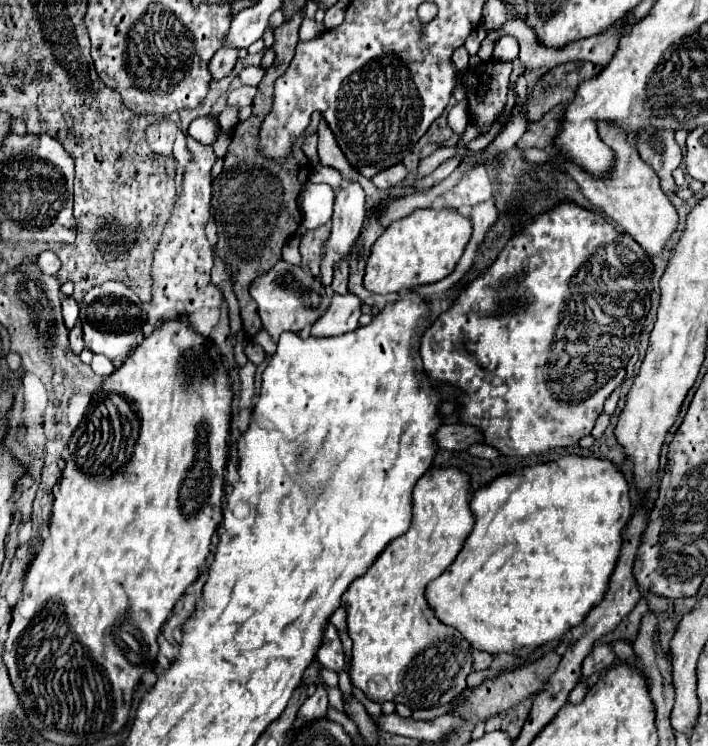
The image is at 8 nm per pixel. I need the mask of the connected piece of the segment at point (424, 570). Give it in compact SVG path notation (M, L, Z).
M432 467L426 471L414 487L412 527L402 537L390 541L376 557L376 563L372 563L364 575L354 579L342 597L342 607L348 613L348 633L354 643L350 679L370 701L394 701L410 707L412 711L432 709L450 703L466 687L466 677L472 671L470 643L466 643L460 631L454 631L434 615L424 589L450 567L462 549L462 543L474 529L476 519L470 511L470 489L470 475L458 467Z

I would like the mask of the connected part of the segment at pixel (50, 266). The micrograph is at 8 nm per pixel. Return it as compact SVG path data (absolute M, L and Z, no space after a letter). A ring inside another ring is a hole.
M45 251L38 257L37 268L46 275L54 275L60 267L60 259L52 251Z

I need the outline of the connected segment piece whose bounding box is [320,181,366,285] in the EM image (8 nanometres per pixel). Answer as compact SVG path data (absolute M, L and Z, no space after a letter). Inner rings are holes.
M348 181L342 185L340 193L336 195L334 201L334 215L332 215L332 235L326 243L326 253L322 261L322 273L320 279L324 285L332 283L332 271L334 263L340 261L344 255L348 255L352 243L358 239L364 217L366 217L366 193L364 189Z

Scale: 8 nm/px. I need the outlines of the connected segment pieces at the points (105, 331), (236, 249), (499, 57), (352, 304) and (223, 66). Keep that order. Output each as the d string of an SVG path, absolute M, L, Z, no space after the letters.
M106 281L88 291L82 299L80 323L84 331L84 343L92 353L106 355L110 361L122 361L144 339L142 325L146 323L146 313L142 301L124 283Z
M298 11L292 19L282 23L278 29L274 29L274 65L266 71L262 81L258 83L258 95L252 103L252 115L248 121L242 121L236 125L232 143L228 147L228 153L224 157L224 169L212 183L212 217L218 225L218 245L216 253L224 261L224 265L232 271L234 281L234 293L240 303L240 315L244 329L248 337L252 337L258 329L262 329L256 303L248 293L250 283L258 277L270 271L276 261L282 257L284 243L296 233L296 229L302 223L302 213L298 207L298 195L302 187L306 185L310 177L310 161L304 155L302 147L294 145L294 153L284 163L272 163L266 157L262 157L256 149L256 135L262 119L268 115L272 107L272 93L274 93L274 81L280 77L294 55L296 43L298 43L298 31L302 25L302 11Z
M502 35L500 41L494 45L492 61L514 61L518 57L518 41L510 35Z
M348 291L346 295L332 295L332 303L328 311L312 325L314 337L334 337L358 327L358 319L362 315L362 301Z
M222 47L210 61L210 71L214 79L226 77L238 59L238 47Z

